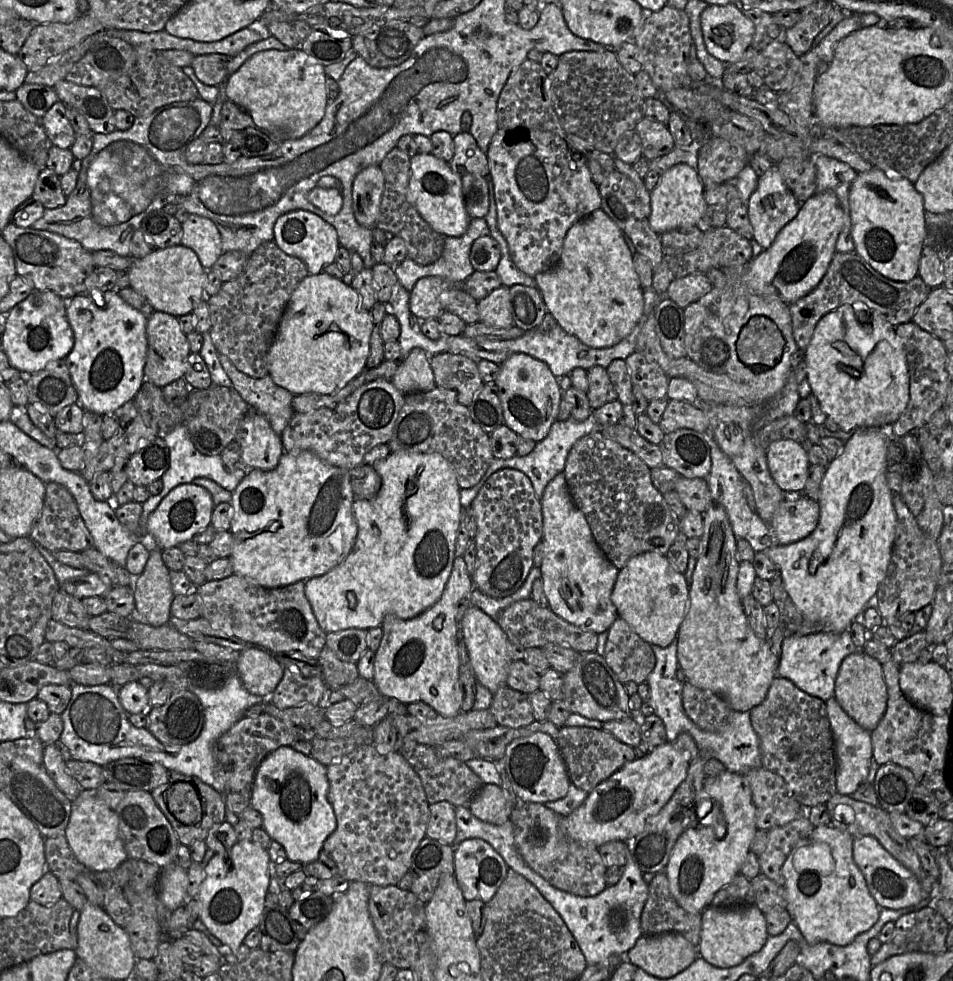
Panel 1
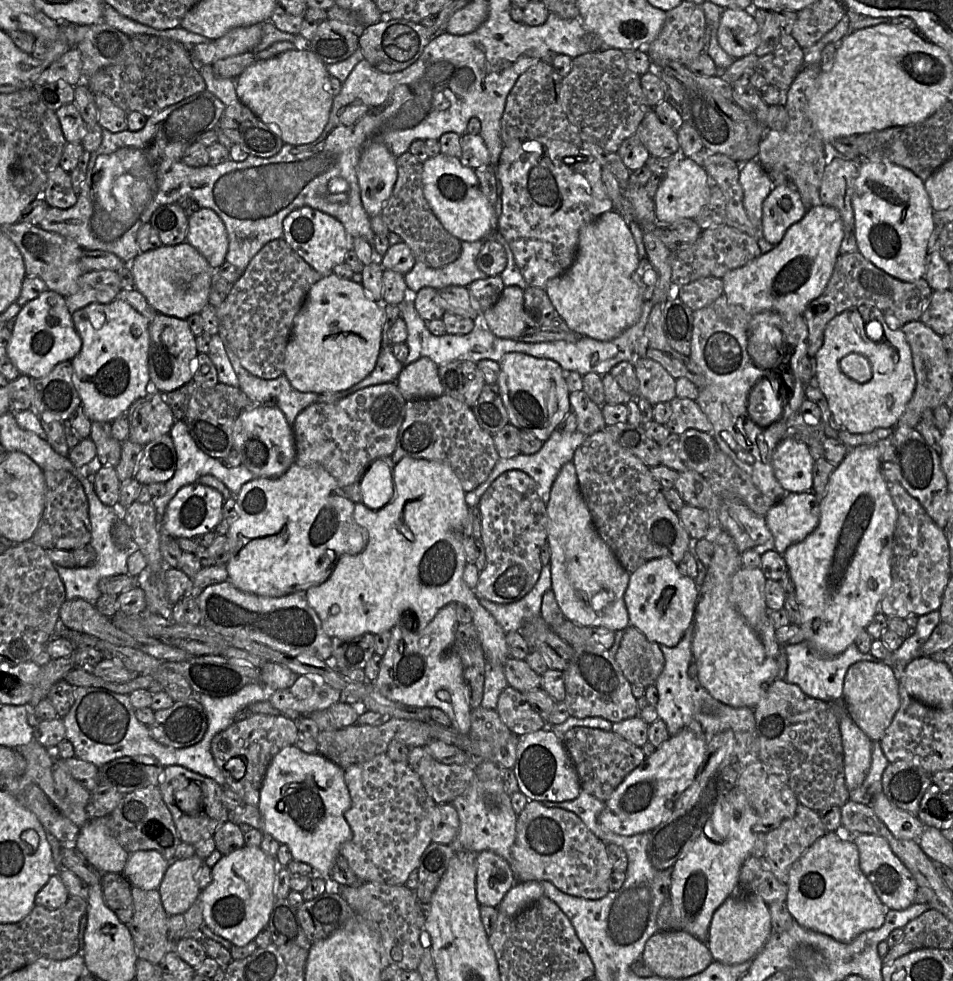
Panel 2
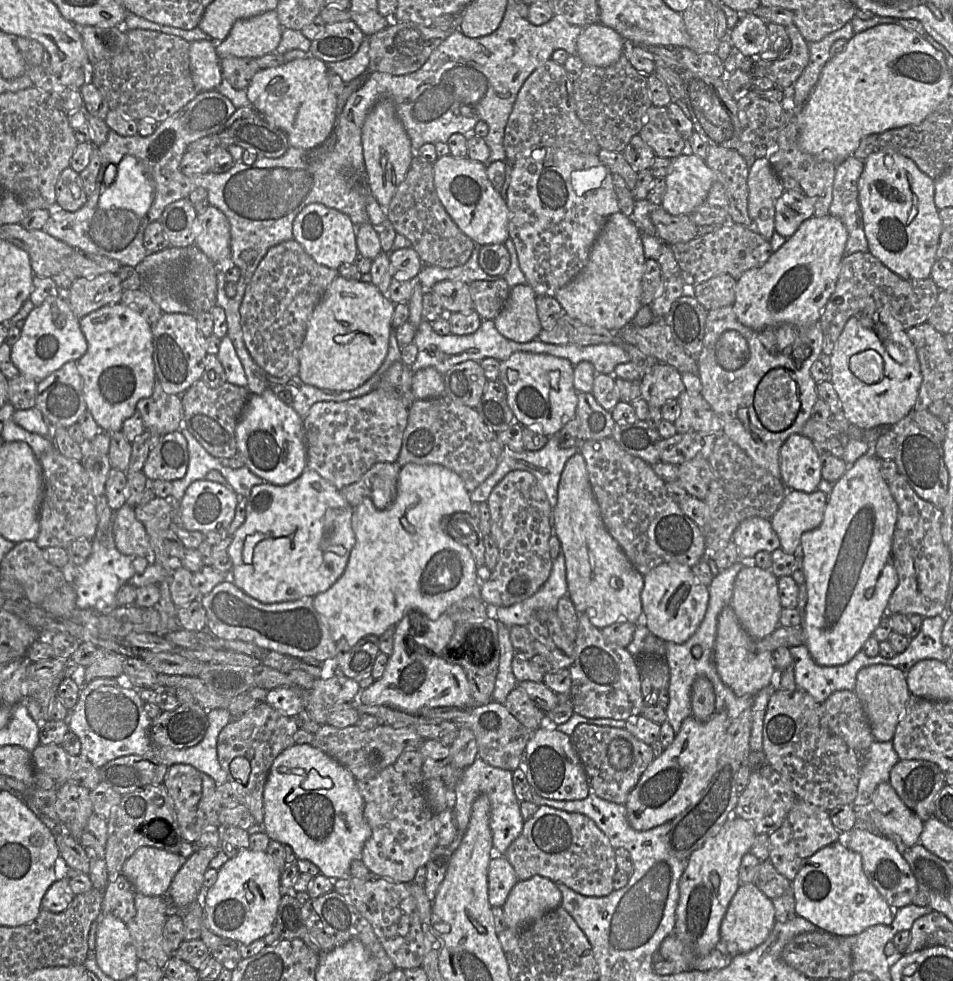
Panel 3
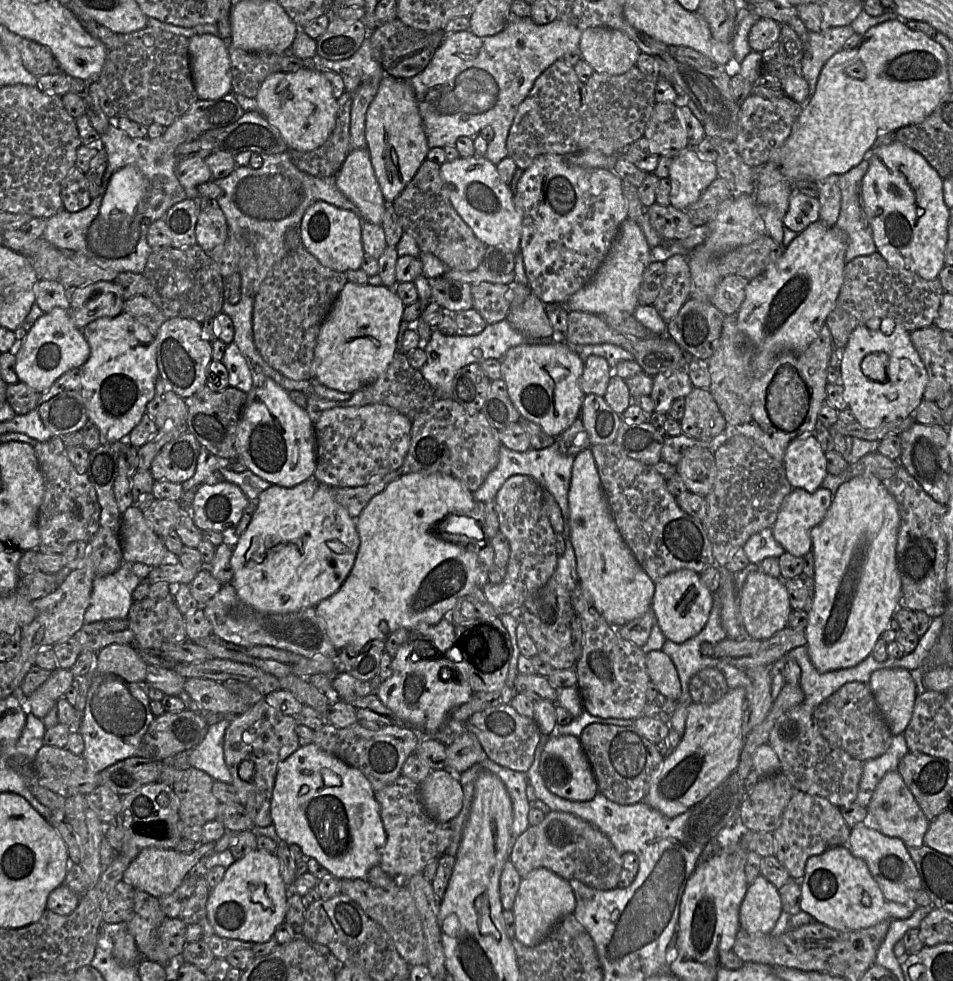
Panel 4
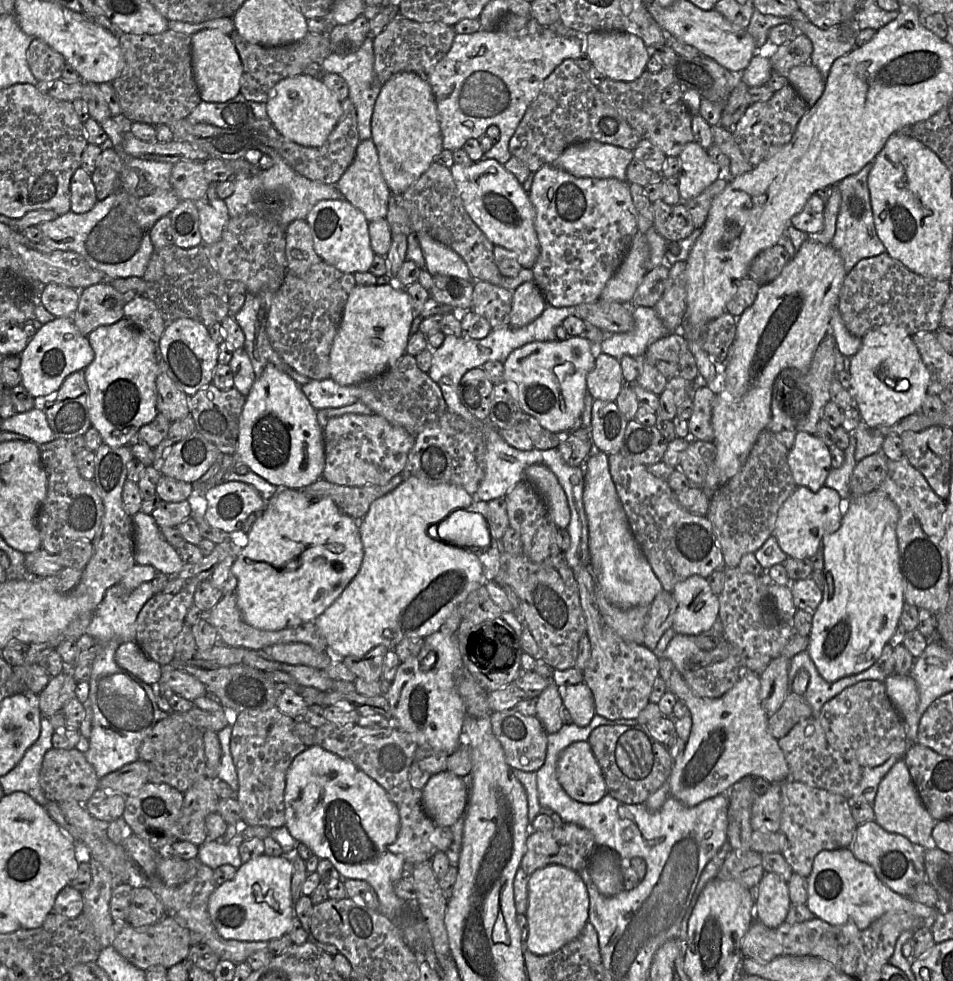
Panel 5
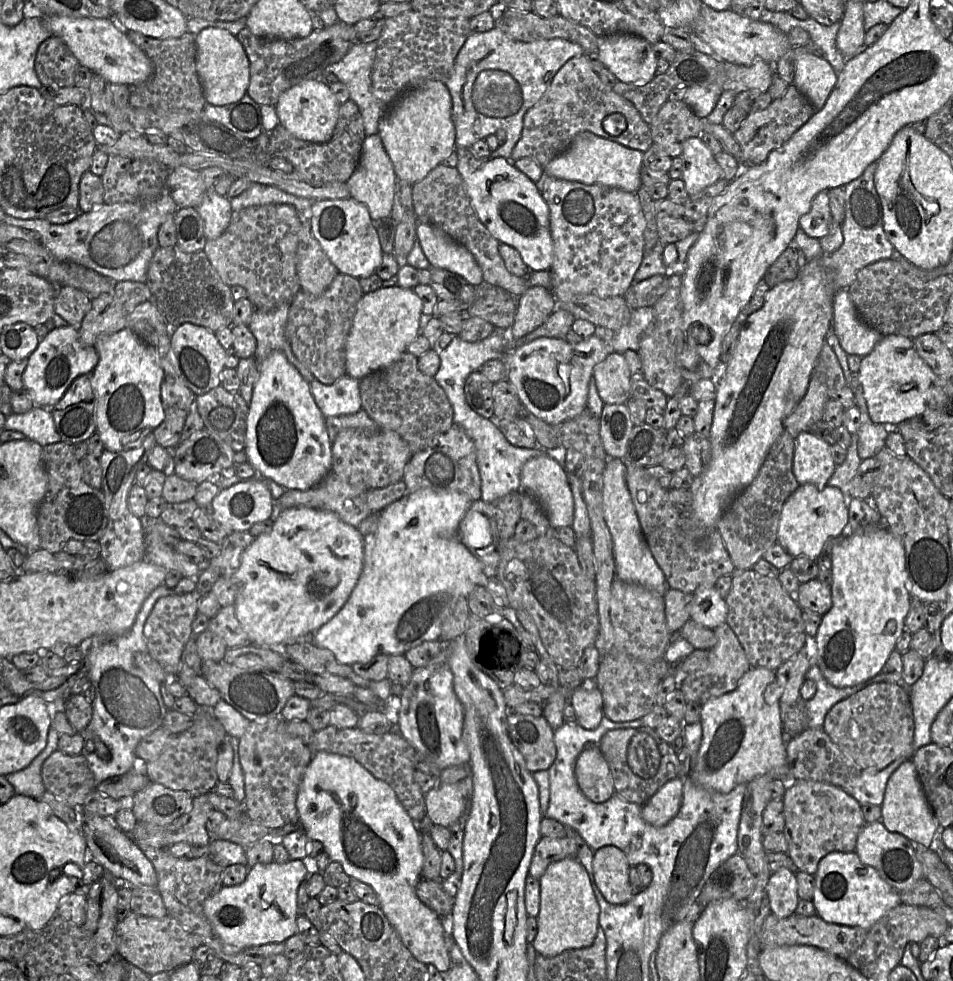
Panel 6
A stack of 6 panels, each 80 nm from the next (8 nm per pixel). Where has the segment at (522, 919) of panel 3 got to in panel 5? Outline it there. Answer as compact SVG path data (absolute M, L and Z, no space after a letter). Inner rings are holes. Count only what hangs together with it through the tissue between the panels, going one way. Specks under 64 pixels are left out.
M558 864L536 870L528 880L528 907L526 911L528 936L525 946L536 955L551 954L579 936L589 916L589 895L578 872Z

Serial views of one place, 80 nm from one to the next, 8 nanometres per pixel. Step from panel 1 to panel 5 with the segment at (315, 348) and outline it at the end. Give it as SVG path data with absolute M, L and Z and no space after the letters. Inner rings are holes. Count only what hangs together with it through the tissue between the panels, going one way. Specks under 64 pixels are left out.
M397 283L386 286L356 286L351 291L343 317L334 338L330 357L330 379L342 386L358 385L362 381L380 375L392 368L406 354L415 318L410 296Z

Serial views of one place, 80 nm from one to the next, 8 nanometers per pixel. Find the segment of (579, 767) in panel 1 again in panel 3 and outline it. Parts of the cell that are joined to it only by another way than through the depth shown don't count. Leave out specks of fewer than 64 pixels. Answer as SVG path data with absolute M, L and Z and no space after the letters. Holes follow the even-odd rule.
M579 724L570 736L572 745L583 765L591 793L611 803L624 804L642 774L655 760L651 745L633 736L624 728L598 726L593 724Z

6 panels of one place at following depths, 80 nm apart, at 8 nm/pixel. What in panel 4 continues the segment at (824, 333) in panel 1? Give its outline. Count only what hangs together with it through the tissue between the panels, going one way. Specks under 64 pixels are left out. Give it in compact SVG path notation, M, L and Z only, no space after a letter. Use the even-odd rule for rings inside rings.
M871 318L851 332L847 344L841 349L840 371L847 409L852 412L856 422L867 428L876 428L898 419L912 417L923 400L928 381L927 371L909 332L890 318ZM873 352L888 355L887 376L883 382L870 380L861 371L863 358Z

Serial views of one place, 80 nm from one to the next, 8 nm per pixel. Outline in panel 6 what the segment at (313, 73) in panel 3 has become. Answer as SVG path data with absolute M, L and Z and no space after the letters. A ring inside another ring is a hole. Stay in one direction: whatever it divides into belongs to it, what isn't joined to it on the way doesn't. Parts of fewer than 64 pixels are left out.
M317 80L303 81L283 92L275 105L280 125L296 138L312 142L326 142L332 135L340 103L336 100L328 85Z

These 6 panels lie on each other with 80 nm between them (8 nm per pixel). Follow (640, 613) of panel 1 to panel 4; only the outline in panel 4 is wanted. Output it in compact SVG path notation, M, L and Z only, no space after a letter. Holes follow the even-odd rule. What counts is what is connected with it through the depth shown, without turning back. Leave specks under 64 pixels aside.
M681 569L672 572L655 583L655 592L651 602L651 610L656 617L656 625L661 629L667 640L683 643L697 635L706 625L713 606L714 594L702 583L698 573Z

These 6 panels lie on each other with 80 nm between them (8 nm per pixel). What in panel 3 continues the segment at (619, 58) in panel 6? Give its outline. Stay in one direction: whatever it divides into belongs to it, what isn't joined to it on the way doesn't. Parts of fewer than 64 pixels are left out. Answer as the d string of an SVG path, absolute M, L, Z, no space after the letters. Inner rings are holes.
M600 23L583 28L577 39L577 55L585 65L608 67L623 55L625 39Z

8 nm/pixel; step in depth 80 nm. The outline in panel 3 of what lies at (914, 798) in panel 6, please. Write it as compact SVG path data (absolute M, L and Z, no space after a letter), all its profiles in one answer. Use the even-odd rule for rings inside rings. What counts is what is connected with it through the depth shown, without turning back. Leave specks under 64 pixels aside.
M889 782L877 786L867 809L885 834L896 834L908 846L919 842L924 822L902 802Z

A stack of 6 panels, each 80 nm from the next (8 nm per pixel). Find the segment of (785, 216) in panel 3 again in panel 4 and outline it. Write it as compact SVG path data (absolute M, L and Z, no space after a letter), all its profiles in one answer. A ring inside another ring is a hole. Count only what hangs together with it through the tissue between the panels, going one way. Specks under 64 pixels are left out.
M793 193L783 218L783 225L796 233L801 233L811 223L820 220L819 212L820 202L818 198Z

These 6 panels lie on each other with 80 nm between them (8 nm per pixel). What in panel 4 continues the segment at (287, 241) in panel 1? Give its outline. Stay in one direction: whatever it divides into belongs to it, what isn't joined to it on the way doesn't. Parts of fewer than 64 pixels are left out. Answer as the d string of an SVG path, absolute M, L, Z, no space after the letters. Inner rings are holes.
M317 201L307 208L298 228L307 252L324 267L344 273L348 270L359 270L365 258L362 224L362 218L356 212Z

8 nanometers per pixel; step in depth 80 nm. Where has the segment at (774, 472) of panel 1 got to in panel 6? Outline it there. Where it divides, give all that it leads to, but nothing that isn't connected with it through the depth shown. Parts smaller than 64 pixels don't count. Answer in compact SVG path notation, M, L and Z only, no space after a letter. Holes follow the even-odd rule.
M811 431L798 434L793 458L793 473L799 485L813 484L819 489L828 486L836 464L830 445Z

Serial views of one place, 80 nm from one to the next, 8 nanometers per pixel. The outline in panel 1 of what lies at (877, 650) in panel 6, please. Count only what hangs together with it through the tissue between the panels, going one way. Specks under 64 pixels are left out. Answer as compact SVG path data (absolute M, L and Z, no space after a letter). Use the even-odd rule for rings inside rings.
M868 428L855 430L851 433L848 440L844 442L840 454L827 465L817 500L820 507L820 516L815 530L809 536L797 542L788 545L774 544L763 551L779 567L779 576L783 580L789 599L801 611L803 619L819 623L822 626L822 631L842 632L848 630L849 626L864 611L869 603L874 601L878 586L886 575L891 559L897 517L893 504L893 493L890 491L886 481L888 435L885 429L886 428Z

